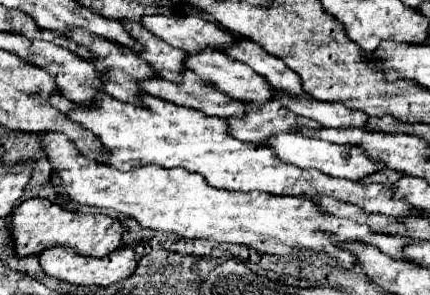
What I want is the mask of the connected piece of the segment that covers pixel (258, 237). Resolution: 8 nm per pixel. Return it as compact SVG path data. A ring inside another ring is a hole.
M56 132L38 134L38 142L46 152L48 162L52 164L54 174L60 178L62 186L68 188L68 196L74 202L96 206L104 212L112 210L114 214L124 214L150 230L174 232L184 238L244 244L248 248L276 256L288 256L294 252L294 246L302 246L316 252L326 252L328 256L336 258L338 264L350 270L354 268L356 260L348 252L340 250L338 242L360 240L398 260L402 256L402 248L406 246L404 236L378 234L366 224L320 212L310 198L210 188L210 184L206 184L206 180L194 172L186 172L182 168L158 168L158 164L120 172L80 154L68 136Z

